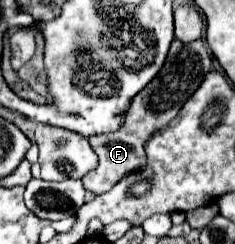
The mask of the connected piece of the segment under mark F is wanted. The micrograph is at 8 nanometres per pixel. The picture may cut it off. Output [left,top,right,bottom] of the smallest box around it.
[82,39,212,193]

